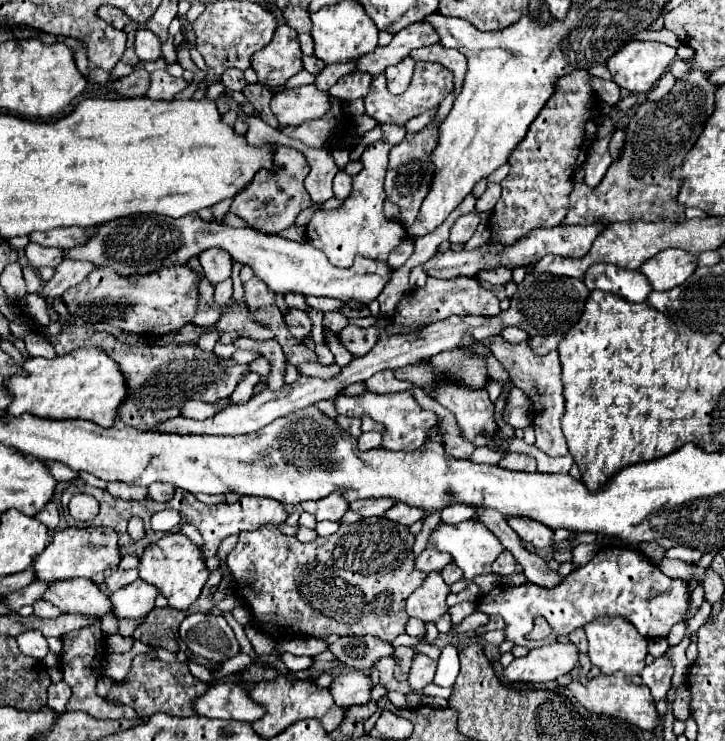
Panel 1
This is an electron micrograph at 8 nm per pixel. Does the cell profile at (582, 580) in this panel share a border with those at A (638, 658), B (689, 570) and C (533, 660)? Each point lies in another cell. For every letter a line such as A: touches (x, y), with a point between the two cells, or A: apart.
A: touches (618, 616)
B: touches (669, 575)
C: touches (543, 645)

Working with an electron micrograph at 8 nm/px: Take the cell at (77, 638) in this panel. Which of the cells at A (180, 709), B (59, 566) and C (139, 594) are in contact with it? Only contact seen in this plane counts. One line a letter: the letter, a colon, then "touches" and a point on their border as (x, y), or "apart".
A: touches (122, 705)
B: apart
C: apart

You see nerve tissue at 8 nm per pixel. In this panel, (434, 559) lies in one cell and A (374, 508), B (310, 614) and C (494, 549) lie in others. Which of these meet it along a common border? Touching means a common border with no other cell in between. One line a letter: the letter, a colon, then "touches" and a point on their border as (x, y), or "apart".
A: apart
B: touches (418, 568)
C: touches (441, 551)

